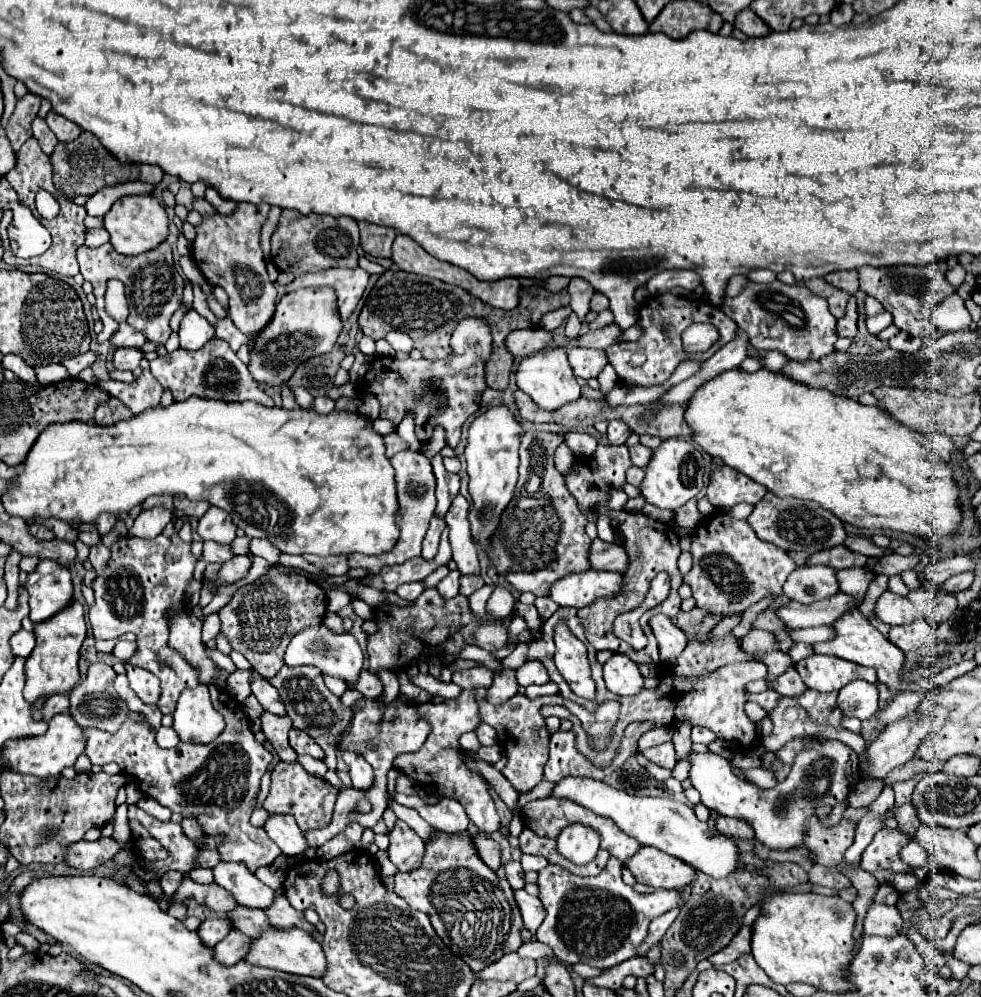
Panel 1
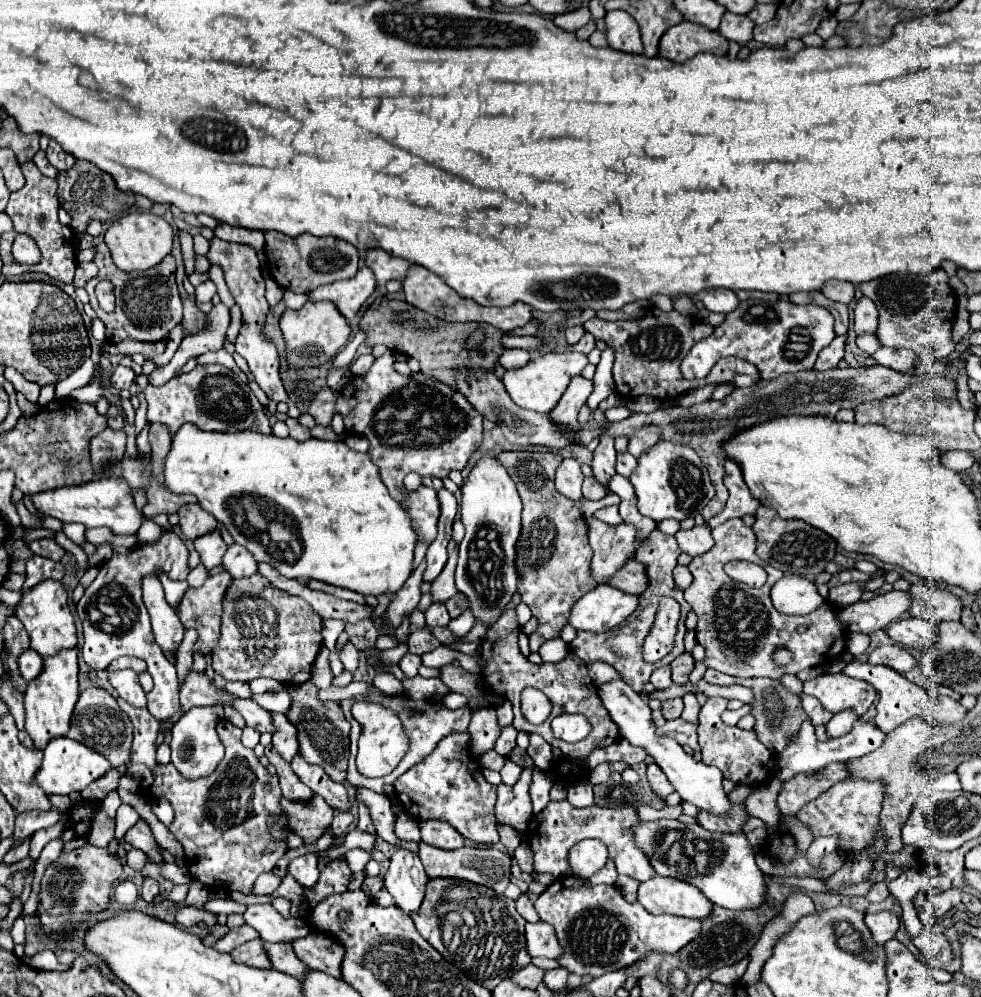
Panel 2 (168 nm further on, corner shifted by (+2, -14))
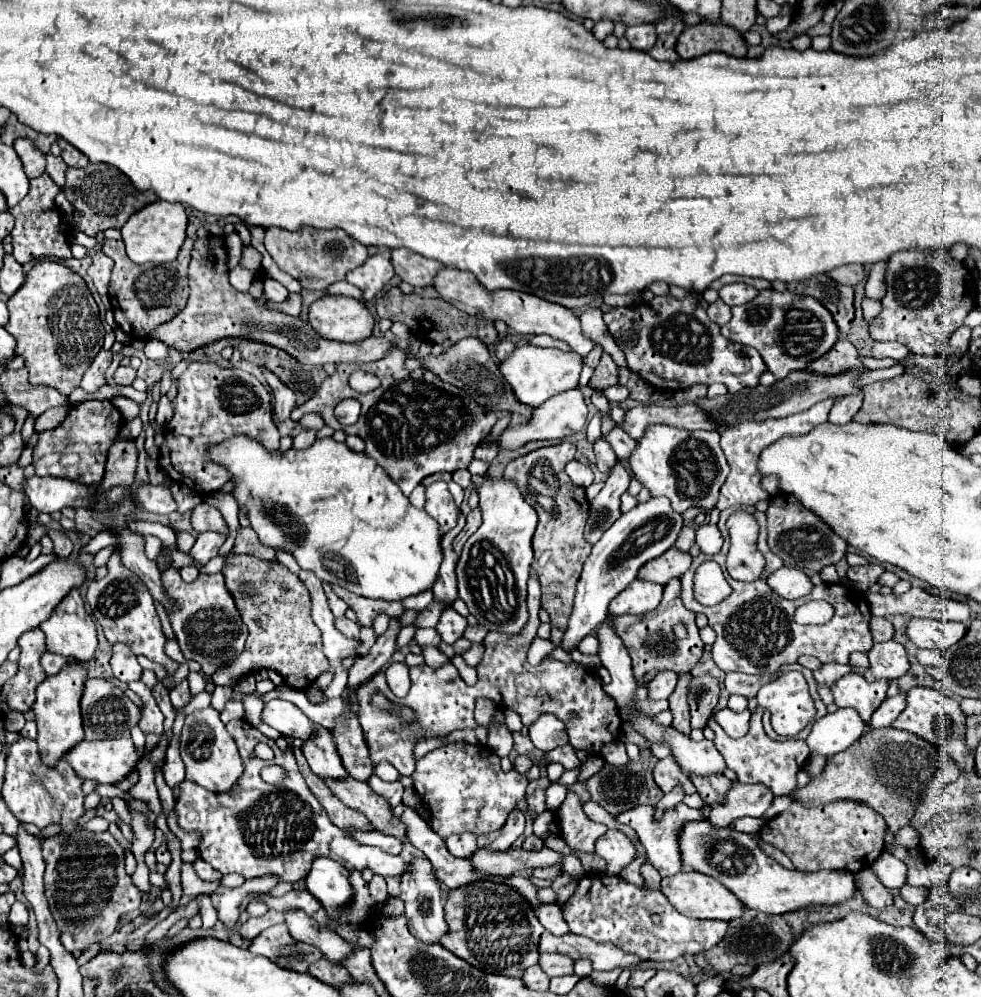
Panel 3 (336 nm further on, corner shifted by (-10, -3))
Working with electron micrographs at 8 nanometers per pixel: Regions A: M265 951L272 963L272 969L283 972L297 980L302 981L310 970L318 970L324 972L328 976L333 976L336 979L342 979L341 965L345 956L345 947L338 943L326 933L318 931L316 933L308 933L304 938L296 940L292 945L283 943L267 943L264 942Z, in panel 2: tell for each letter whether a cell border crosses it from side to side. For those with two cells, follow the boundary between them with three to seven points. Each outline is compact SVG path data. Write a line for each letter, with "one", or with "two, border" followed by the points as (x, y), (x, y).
A: two, border (292, 945), (294, 953), (310, 969)

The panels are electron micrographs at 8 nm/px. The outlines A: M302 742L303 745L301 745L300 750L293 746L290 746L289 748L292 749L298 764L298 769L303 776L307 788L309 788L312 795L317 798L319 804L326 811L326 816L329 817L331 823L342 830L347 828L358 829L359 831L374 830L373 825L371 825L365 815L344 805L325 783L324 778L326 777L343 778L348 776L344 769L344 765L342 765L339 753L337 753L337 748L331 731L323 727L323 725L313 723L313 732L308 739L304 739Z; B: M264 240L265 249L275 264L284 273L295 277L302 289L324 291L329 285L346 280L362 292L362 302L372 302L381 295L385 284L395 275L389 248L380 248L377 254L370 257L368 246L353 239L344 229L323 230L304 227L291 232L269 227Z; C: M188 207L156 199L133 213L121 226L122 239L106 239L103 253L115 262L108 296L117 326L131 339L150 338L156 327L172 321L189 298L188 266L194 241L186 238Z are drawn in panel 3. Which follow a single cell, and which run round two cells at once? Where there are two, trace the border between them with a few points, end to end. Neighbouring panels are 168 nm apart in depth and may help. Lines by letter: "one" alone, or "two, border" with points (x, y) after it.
A: two, border (299, 750), (302, 752), (308, 766), (323, 778)
B: two, border (368, 256), (359, 266), (356, 266), (345, 275), (346, 279)
C: two, border (185, 237), (177, 257), (173, 260), (143, 263), (134, 262), (126, 254), (122, 239)

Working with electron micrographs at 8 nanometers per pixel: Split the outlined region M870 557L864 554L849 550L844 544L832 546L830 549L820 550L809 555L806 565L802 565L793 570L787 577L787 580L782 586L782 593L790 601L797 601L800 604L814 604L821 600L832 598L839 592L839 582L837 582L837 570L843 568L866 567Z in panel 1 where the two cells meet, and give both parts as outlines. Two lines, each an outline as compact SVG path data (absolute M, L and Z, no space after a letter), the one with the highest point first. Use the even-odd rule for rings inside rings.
M844 544L832 546L830 549L820 550L809 555L806 565L830 566L835 571L843 568L866 567L870 557L849 550Z
M802 565L793 570L782 586L782 593L790 601L814 604L832 598L839 592L837 572L830 566Z

